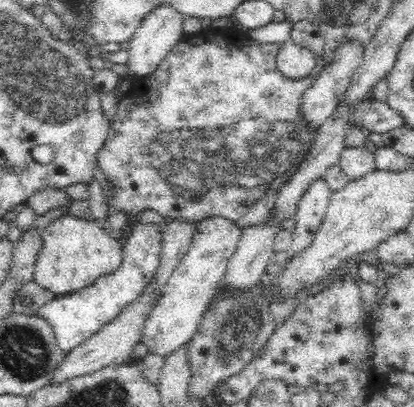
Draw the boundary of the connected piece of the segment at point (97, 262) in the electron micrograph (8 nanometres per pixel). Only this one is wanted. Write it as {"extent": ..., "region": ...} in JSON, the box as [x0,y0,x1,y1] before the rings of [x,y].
{"extent":[32,213,122,296],"region":[[[68,213],[57,217],[41,231],[42,247],[36,253],[32,279],[56,296],[76,293],[79,289],[92,285],[101,275],[116,271],[116,267],[122,263],[120,243],[96,222],[86,221]]]}

